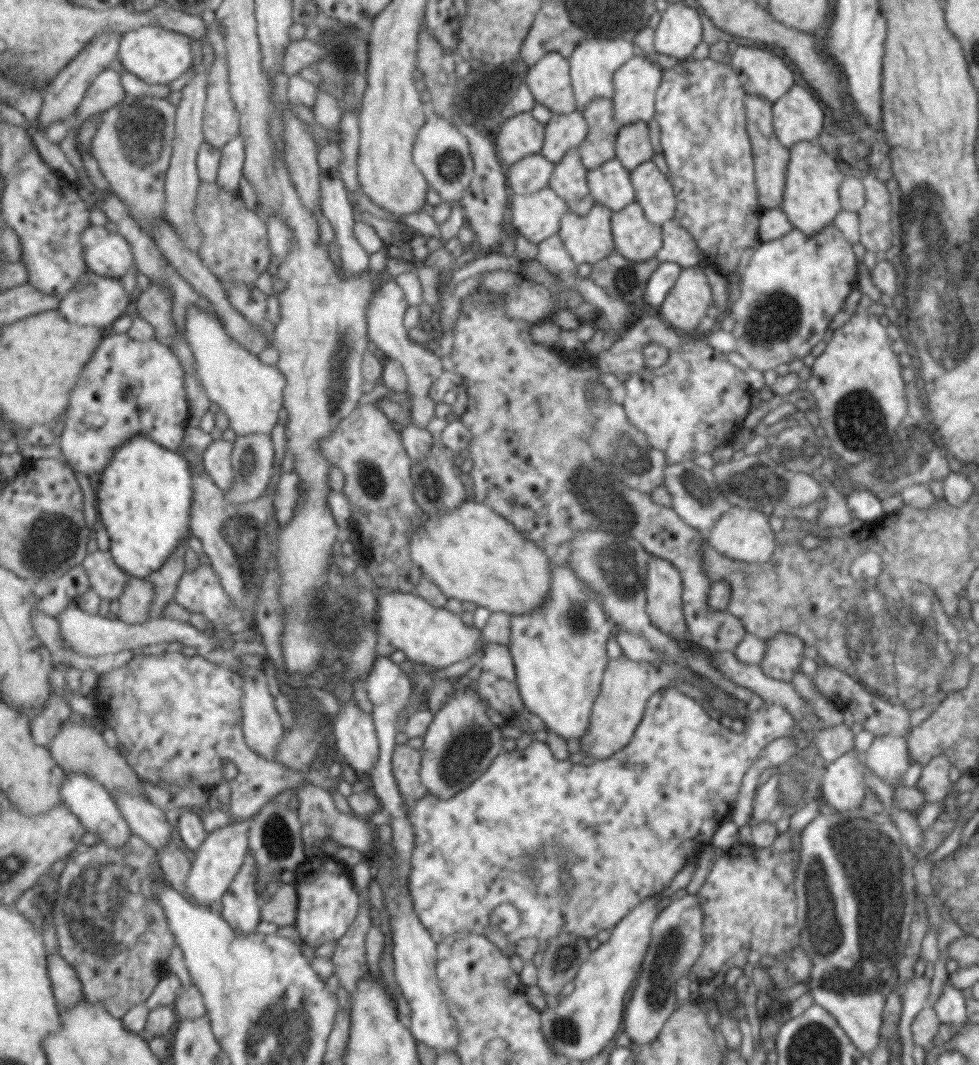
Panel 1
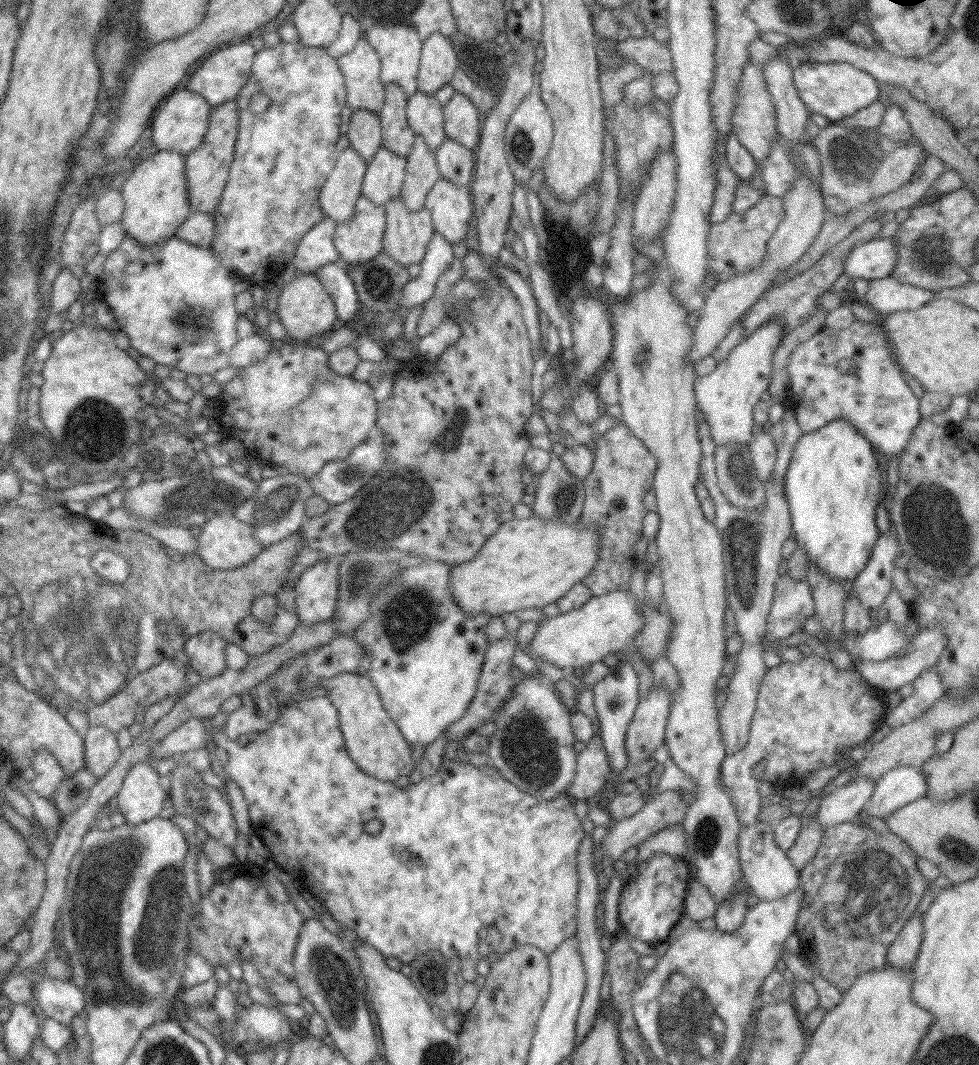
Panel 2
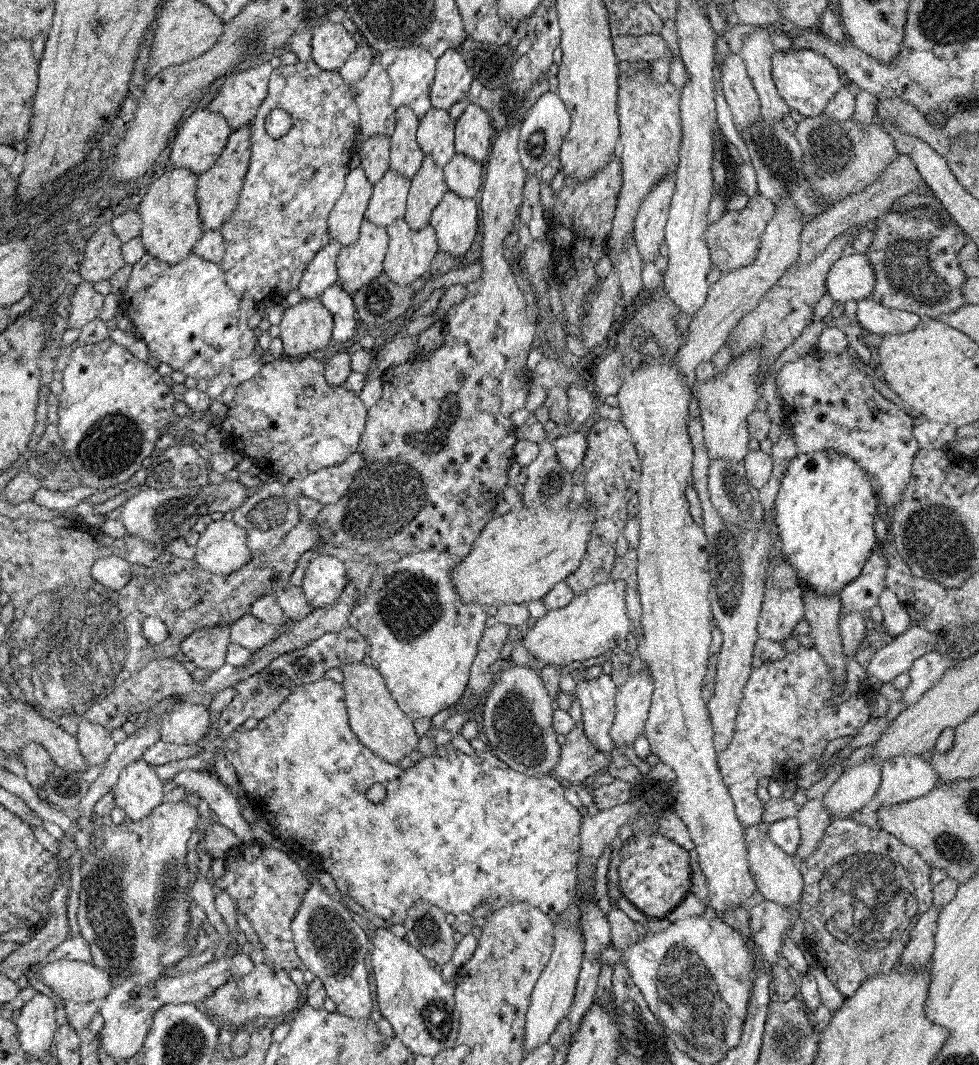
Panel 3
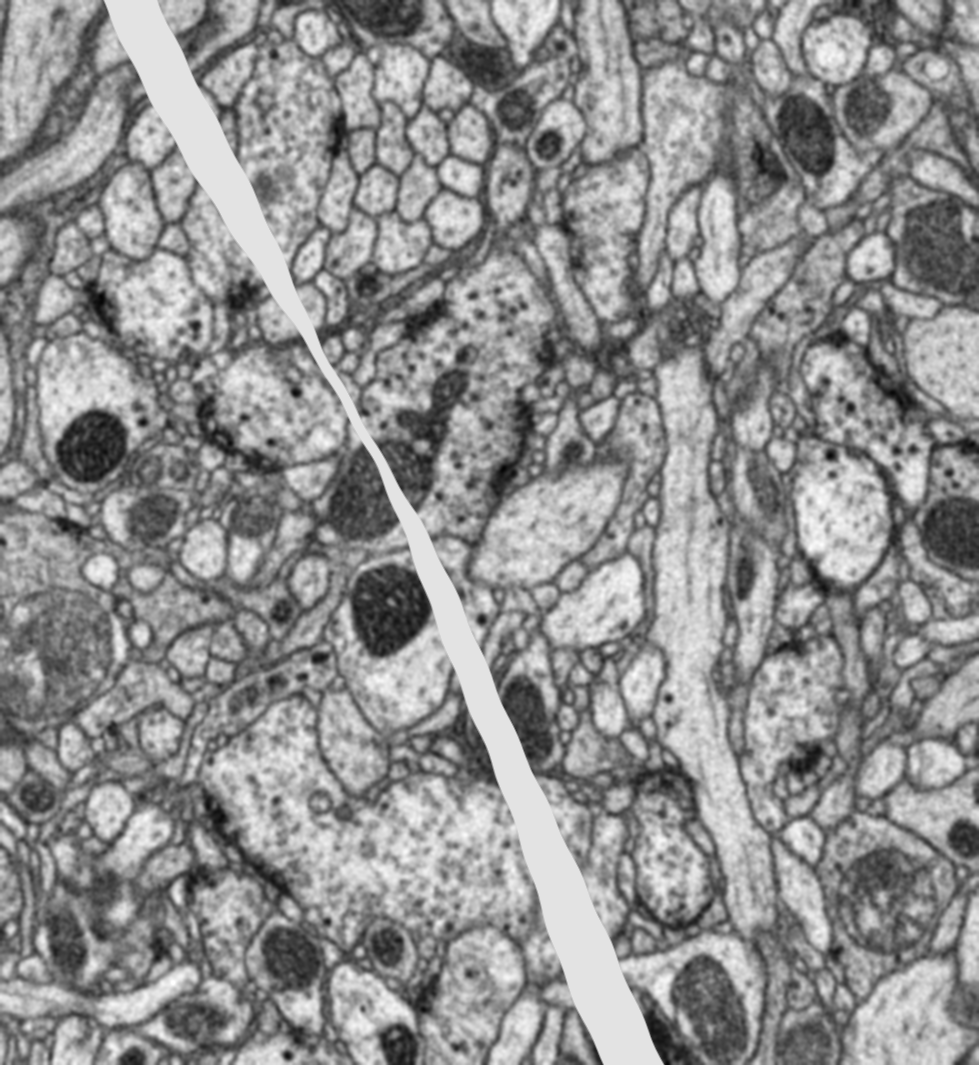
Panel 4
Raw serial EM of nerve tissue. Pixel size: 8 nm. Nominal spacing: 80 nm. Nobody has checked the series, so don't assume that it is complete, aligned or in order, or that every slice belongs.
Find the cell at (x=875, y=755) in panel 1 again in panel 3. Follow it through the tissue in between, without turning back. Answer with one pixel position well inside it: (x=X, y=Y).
(x=96, y=743)

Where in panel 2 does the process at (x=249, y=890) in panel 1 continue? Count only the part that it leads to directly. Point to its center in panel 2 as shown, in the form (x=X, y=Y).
(x=730, y=914)

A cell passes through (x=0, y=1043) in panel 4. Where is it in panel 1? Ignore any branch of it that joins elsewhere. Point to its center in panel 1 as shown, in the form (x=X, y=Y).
(x=951, y=1010)

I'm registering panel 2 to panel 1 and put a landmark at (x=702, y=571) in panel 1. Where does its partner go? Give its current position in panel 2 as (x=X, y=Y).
(x=275, y=576)

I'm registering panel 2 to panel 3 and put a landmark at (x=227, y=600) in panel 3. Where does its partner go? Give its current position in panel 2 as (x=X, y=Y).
(x=228, y=600)

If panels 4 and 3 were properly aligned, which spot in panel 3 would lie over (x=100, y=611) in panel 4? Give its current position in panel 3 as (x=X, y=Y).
(x=112, y=609)

